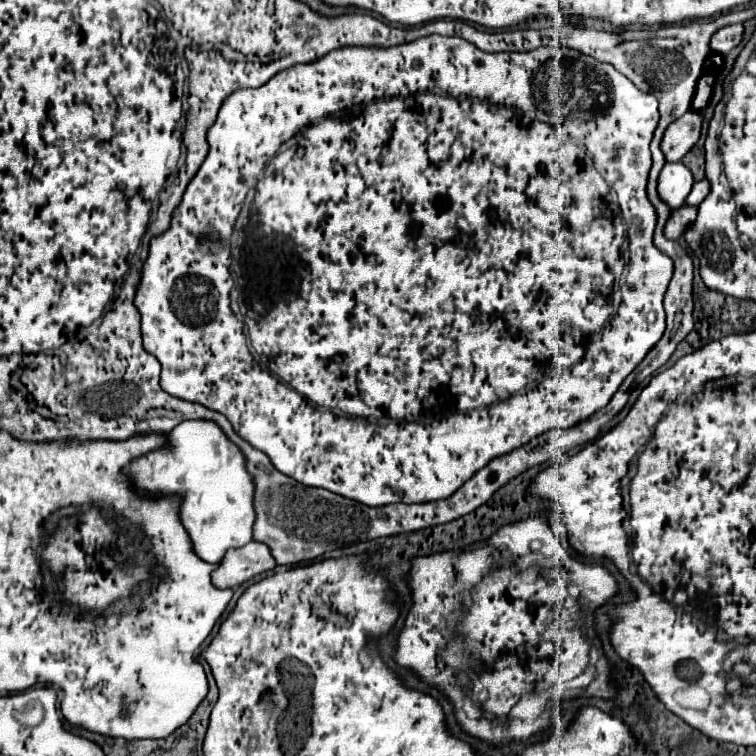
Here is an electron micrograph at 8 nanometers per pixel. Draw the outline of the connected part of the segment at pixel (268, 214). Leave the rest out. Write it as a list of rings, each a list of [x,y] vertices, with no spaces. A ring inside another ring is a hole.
[[[432,34],[432,36],[424,36],[424,38],[418,38],[418,40],[414,40],[414,42],[408,42],[408,44],[400,44],[400,46],[394,46],[394,48],[382,48],[382,50],[378,50],[378,48],[338,48],[338,52],[328,52],[328,54],[326,54],[326,56],[324,56],[324,58],[322,58],[322,60],[316,60],[316,62],[314,62],[314,64],[296,64],[296,66],[294,66],[294,68],[288,68],[288,70],[286,70],[286,72],[278,72],[278,74],[274,74],[274,76],[272,76],[272,78],[270,78],[270,80],[268,80],[268,82],[266,82],[266,84],[264,84],[264,86],[260,86],[260,88],[256,88],[256,90],[238,90],[238,92],[234,92],[234,94],[232,94],[232,96],[228,96],[228,98],[226,98],[226,102],[224,102],[224,104],[222,104],[222,108],[220,108],[220,114],[218,114],[218,120],[216,120],[216,124],[214,124],[214,126],[212,126],[212,128],[210,128],[210,132],[208,132],[208,144],[210,144],[210,152],[208,152],[208,156],[206,156],[206,160],[204,160],[204,164],[202,164],[202,166],[200,166],[200,170],[198,170],[198,174],[196,174],[196,176],[194,176],[194,180],[192,180],[192,182],[190,182],[190,184],[188,184],[188,188],[186,188],[186,194],[184,194],[184,198],[182,198],[182,202],[180,202],[180,208],[178,208],[178,212],[174,212],[174,220],[172,220],[172,226],[170,226],[170,230],[168,230],[168,232],[166,232],[166,234],[162,234],[162,236],[158,236],[158,238],[152,238],[152,242],[150,242],[150,254],[148,254],[148,260],[146,260],[146,264],[144,264],[144,270],[142,270],[142,280],[140,280],[140,284],[138,284],[138,292],[136,292],[136,300],[134,300],[134,304],[136,304],[136,308],[138,308],[138,310],[140,310],[140,316],[142,316],[142,338],[144,338],[144,348],[146,348],[146,350],[148,350],[148,352],[150,352],[150,354],[154,354],[154,356],[156,356],[156,358],[158,358],[158,360],[160,360],[160,364],[162,364],[162,374],[160,374],[160,384],[162,384],[162,388],[164,388],[164,390],[166,390],[166,392],[168,392],[168,394],[172,394],[172,396],[178,396],[178,398],[182,398],[182,400],[188,400],[188,402],[198,402],[198,404],[204,404],[204,406],[206,406],[206,408],[212,408],[212,410],[218,410],[218,412],[222,412],[222,414],[224,414],[224,416],[226,416],[226,418],[228,418],[228,420],[230,420],[230,422],[232,422],[232,426],[234,426],[234,430],[236,430],[236,432],[238,432],[238,434],[240,434],[240,436],[242,436],[242,438],[244,438],[244,440],[248,440],[248,442],[250,442],[250,444],[254,444],[254,448],[258,448],[258,450],[262,450],[262,452],[266,452],[266,454],[268,454],[268,458],[270,458],[270,460],[272,460],[272,464],[274,464],[274,466],[276,466],[276,468],[278,468],[278,470],[282,470],[282,472],[284,472],[284,474],[290,474],[290,476],[292,476],[292,478],[294,478],[294,480],[298,480],[298,482],[302,482],[302,484],[306,484],[306,486],[320,486],[320,488],[326,488],[326,490],[332,490],[332,492],[338,492],[338,494],[340,494],[340,496],[346,496],[346,498],[352,498],[352,500],[358,500],[358,502],[362,502],[362,504],[370,504],[370,506],[382,506],[382,504],[394,504],[394,502],[406,502],[406,504],[412,504],[412,502],[432,502],[432,500],[442,500],[442,498],[448,498],[448,496],[450,496],[450,494],[454,494],[454,492],[456,492],[456,490],[458,490],[458,488],[460,488],[460,486],[462,486],[462,484],[464,484],[464,482],[466,482],[466,480],[468,480],[468,478],[470,478],[470,476],[474,476],[474,472],[478,472],[478,468],[482,468],[482,466],[486,466],[486,462],[488,462],[488,460],[492,460],[492,458],[494,458],[494,456],[502,456],[502,454],[506,454],[506,452],[510,452],[510,450],[514,450],[514,448],[518,448],[518,446],[522,446],[522,444],[526,444],[526,440],[530,440],[530,438],[534,438],[534,436],[538,436],[538,434],[544,434],[544,432],[548,432],[548,430],[552,430],[552,428],[566,428],[566,426],[568,426],[568,428],[570,428],[570,426],[574,426],[574,424],[578,424],[578,422],[580,422],[580,420],[584,420],[584,418],[588,418],[588,416],[590,416],[590,414],[592,414],[592,412],[596,412],[596,410],[600,410],[600,408],[604,408],[604,404],[608,404],[608,402],[610,402],[610,398],[612,398],[612,396],[614,396],[614,392],[616,392],[616,390],[618,390],[618,388],[620,388],[620,384],[622,384],[622,382],[624,382],[624,378],[626,378],[626,376],[628,376],[628,374],[630,374],[630,372],[632,372],[632,370],[634,370],[634,368],[636,368],[636,366],[638,366],[638,364],[640,364],[640,362],[642,362],[642,358],[644,358],[644,356],[646,356],[646,354],[648,354],[648,350],[650,350],[650,348],[652,348],[652,346],[654,346],[654,344],[656,344],[656,342],[658,342],[658,340],[660,340],[660,338],[662,338],[662,332],[664,332],[664,330],[666,330],[666,314],[664,314],[664,308],[662,308],[662,296],[664,296],[664,292],[666,292],[666,288],[668,288],[668,282],[670,282],[670,276],[672,276],[672,270],[674,270],[674,266],[672,266],[672,260],[670,260],[670,258],[668,258],[668,256],[666,256],[666,254],[662,254],[662,252],[658,252],[658,250],[656,250],[656,248],[654,248],[654,246],[652,246],[652,234],[654,234],[654,224],[656,224],[656,212],[654,212],[654,206],[652,206],[652,204],[650,204],[650,200],[648,200],[648,196],[646,196],[646,180],[648,180],[648,170],[650,170],[650,140],[652,140],[652,134],[654,134],[654,126],[656,126],[656,124],[658,124],[658,100],[654,100],[654,96],[650,96],[650,94],[646,94],[646,92],[642,92],[642,90],[638,90],[638,88],[634,88],[634,84],[630,84],[630,80],[624,80],[624,76],[622,76],[622,74],[618,74],[618,72],[616,72],[616,70],[614,70],[614,66],[610,66],[610,64],[598,64],[598,62],[594,62],[594,60],[592,60],[592,58],[588,58],[588,56],[584,56],[584,54],[580,54],[580,52],[574,52],[574,50],[570,50],[570,48],[564,48],[564,50],[556,50],[556,48],[538,48],[538,50],[534,50],[534,52],[496,52],[496,54],[492,54],[492,52],[482,52],[482,50],[480,50],[480,48],[476,48],[476,46],[474,46],[474,44],[470,44],[470,42],[468,42],[468,40],[462,40],[462,38],[448,38],[448,36],[438,36],[438,34]],[[554,120],[564,120],[564,126],[558,126],[558,124],[556,124],[556,122],[554,122]],[[286,142],[290,142],[290,144],[288,144],[288,148],[286,148],[286,150],[284,150],[284,152],[280,152],[280,154],[276,154],[276,152],[278,152],[278,150],[280,150],[280,146],[282,146],[282,144],[286,144]],[[606,184],[610,184],[610,188],[612,188],[612,190],[614,190],[614,192],[616,192],[616,196],[618,196],[618,204],[620,204],[620,210],[622,210],[622,218],[624,218],[624,220],[626,220],[626,226],[628,226],[628,242],[630,242],[630,260],[628,260],[628,272],[626,272],[626,276],[624,276],[624,282],[622,282],[622,286],[620,286],[620,290],[622,290],[622,302],[620,302],[620,306],[618,306],[618,310],[616,310],[616,312],[614,312],[614,308],[610,308],[610,292],[612,292],[612,290],[614,290],[614,284],[618,284],[618,276],[622,276],[622,264],[624,264],[624,248],[622,248],[622,246],[624,246],[624,230],[622,230],[622,232],[618,232],[618,228],[616,228],[616,214],[614,214],[614,212],[612,212],[612,210],[610,210],[610,204],[608,204],[608,202],[606,202],[606,200],[608,200],[608,196],[610,196],[610,188],[608,188],[608,186],[606,186]],[[254,186],[256,186],[256,198],[254,198],[254,208],[256,208],[256,214],[258,214],[258,228],[256,228],[256,230],[254,230],[254,234],[252,234],[252,232],[250,232],[250,236],[246,236],[246,238],[244,238],[244,240],[240,240],[240,242],[238,242],[238,244],[236,244],[236,246],[234,246],[234,258],[236,258],[236,264],[234,264],[234,266],[232,266],[232,274],[234,274],[234,280],[236,280],[236,288],[238,288],[238,292],[240,292],[240,300],[238,300],[238,308],[240,308],[240,316],[242,316],[242,320],[244,320],[244,322],[246,322],[246,324],[248,324],[248,330],[250,330],[250,338],[252,338],[252,344],[254,344],[254,348],[256,348],[256,350],[258,350],[258,356],[260,356],[260,362],[262,362],[262,364],[264,364],[264,366],[266,366],[266,368],[268,368],[268,370],[266,370],[266,368],[262,368],[262,366],[260,366],[260,364],[258,364],[258,362],[256,362],[256,360],[254,360],[254,356],[252,356],[252,354],[250,354],[250,350],[249,350],[249,348],[248,348],[248,342],[247,342],[247,338],[246,338],[246,336],[245,336],[245,334],[244,334],[244,326],[245,326],[245,323],[244,323],[244,322],[240,322],[240,320],[239,320],[239,319],[238,319],[238,318],[237,318],[237,317],[236,317],[236,316],[234,316],[234,312],[232,312],[232,308],[230,308],[230,288],[232,288],[232,286],[234,286],[234,280],[232,280],[232,276],[230,276],[230,262],[232,262],[232,258],[230,258],[230,244],[232,244],[232,234],[234,234],[234,224],[236,224],[236,218],[238,218],[238,214],[240,214],[240,208],[242,208],[242,204],[244,204],[244,198],[246,198],[246,194],[248,194],[248,192],[250,192],[250,190],[252,190],[252,188],[254,188]],[[272,248],[284,248],[284,254],[272,254]]]

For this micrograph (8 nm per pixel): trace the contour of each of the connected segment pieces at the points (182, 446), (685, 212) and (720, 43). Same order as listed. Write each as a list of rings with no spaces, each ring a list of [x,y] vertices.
[[[186,420],[178,424],[170,436],[168,436],[168,446],[162,450],[154,450],[130,464],[126,468],[130,472],[130,478],[134,484],[138,484],[138,492],[146,492],[152,496],[162,496],[162,494],[178,494],[184,498],[184,504],[180,508],[180,518],[184,528],[188,530],[192,542],[194,542],[194,552],[202,556],[202,560],[210,564],[218,564],[226,550],[230,548],[240,548],[252,540],[252,526],[256,522],[256,512],[254,512],[254,478],[246,468],[246,456],[242,450],[228,438],[224,436],[222,428],[212,422],[212,420]]]
[[[682,206],[674,212],[670,212],[670,218],[664,226],[664,236],[668,240],[680,240],[682,238],[682,232],[694,222],[694,216],[696,216],[696,208],[694,206]]]
[[[734,24],[734,26],[726,26],[718,30],[710,40],[710,50],[716,54],[728,54],[732,48],[740,44],[742,32],[744,32],[742,24]]]

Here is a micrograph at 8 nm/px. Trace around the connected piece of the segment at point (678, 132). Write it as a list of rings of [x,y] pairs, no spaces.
[[[686,112],[678,120],[674,120],[662,138],[662,152],[668,162],[680,162],[690,148],[698,142],[702,130],[702,114],[696,112]]]

